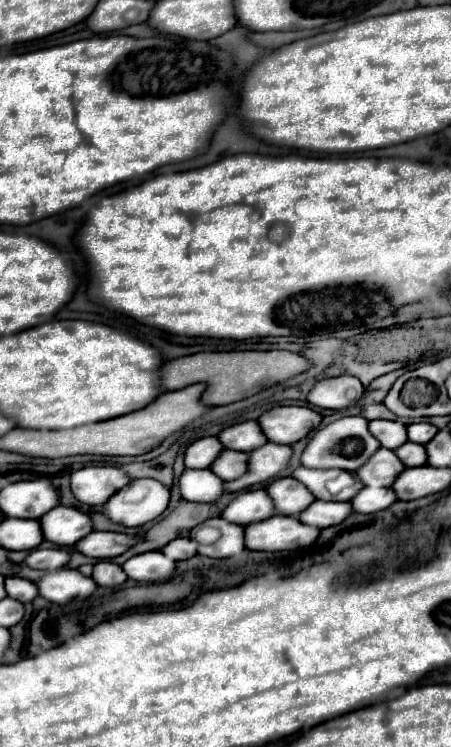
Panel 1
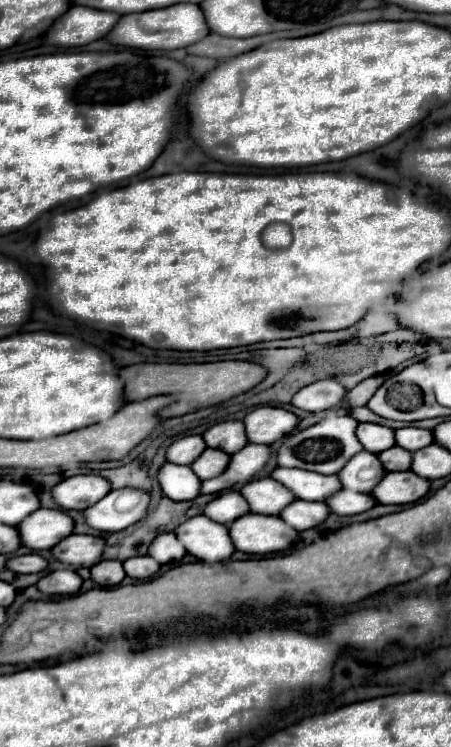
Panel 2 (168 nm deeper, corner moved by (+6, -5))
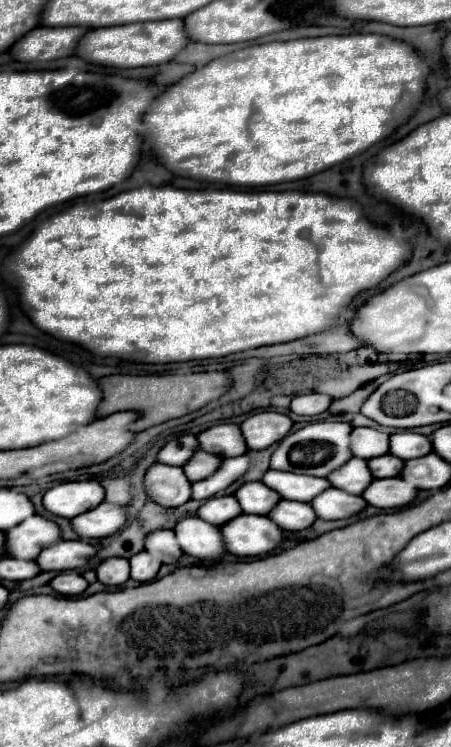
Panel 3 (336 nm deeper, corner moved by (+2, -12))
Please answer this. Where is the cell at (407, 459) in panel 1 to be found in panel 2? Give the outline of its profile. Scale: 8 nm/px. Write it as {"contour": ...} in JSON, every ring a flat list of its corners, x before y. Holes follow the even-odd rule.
{"contour":[[398,445,382,451,378,455,378,459,382,461,386,471,406,471,406,467,412,465,412,453,402,449,402,447,398,447]]}

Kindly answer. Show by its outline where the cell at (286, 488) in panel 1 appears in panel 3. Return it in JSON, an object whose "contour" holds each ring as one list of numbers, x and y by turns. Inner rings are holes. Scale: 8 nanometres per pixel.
{"contour":[[244,482,236,490,236,500,246,514,268,514,270,508,280,500,278,492,266,488,262,482]]}

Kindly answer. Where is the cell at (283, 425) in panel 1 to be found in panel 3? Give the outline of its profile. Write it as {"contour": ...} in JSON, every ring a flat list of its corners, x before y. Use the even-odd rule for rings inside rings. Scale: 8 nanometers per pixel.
{"contour":[[258,412,248,416,242,424,242,436,250,450,264,450,280,442,292,428,292,420,280,412]]}

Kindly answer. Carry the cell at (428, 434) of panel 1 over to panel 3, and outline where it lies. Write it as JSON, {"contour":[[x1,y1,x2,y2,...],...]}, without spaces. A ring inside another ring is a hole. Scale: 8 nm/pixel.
{"contour":[[396,432,390,434,390,454,398,456,400,460,420,458,432,452,432,444,426,436,414,432]]}

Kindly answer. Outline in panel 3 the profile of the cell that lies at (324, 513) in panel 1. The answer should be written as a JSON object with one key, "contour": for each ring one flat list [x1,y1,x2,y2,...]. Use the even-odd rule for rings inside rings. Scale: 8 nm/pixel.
{"contour":[[280,500,268,514,282,530,304,530,316,520,314,508,306,502,294,502,294,500]]}

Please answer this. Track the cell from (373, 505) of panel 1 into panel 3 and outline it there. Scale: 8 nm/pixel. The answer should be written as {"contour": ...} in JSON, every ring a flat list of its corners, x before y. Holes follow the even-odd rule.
{"contour":[[326,488,324,492,320,492,310,506,314,508,316,516,322,520,340,520,340,518,350,518,352,514,360,512,366,502,362,500,362,496,352,496,344,490,338,488]]}

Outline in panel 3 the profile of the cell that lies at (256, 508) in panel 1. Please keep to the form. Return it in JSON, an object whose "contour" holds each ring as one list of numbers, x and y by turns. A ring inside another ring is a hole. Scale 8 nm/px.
{"contour":[[216,496,212,500,206,500,196,512,198,518,202,518,214,526,226,524,228,520,236,518,238,514,242,514,242,508,234,496]]}

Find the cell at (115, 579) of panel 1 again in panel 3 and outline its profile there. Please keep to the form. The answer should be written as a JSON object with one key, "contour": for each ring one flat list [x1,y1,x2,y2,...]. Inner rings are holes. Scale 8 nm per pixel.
{"contour":[[106,558,98,564,96,574,106,586,122,586,130,578,130,566,126,558]]}

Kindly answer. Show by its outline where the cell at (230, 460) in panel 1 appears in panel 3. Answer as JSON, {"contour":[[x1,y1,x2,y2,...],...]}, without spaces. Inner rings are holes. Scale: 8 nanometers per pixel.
{"contour":[[196,450,194,456,182,468,184,468,184,474,190,482,198,482,198,480,204,480,206,476,210,476,218,468,218,464,220,464,218,456]]}

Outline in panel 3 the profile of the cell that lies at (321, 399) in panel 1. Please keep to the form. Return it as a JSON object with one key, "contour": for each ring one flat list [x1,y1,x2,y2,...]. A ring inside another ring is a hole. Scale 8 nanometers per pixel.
{"contour":[[318,392,300,394,300,396,292,398,290,410,294,414,302,414,302,416,316,416,316,414,322,414,324,410,328,410,330,402,332,402,332,398,326,394,318,394]]}

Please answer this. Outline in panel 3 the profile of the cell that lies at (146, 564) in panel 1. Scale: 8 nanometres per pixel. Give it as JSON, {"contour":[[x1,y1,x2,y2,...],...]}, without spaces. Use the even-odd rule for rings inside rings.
{"contour":[[142,550,130,558,130,568,132,568,130,576,136,582,150,582,158,574,160,562,154,560,146,550]]}

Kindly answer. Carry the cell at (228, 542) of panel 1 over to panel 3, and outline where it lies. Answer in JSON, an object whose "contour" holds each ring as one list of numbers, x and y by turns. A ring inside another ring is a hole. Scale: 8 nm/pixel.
{"contour":[[198,516,180,520,174,526,174,532,182,552,198,560,218,560,226,552,218,526,206,524]]}

